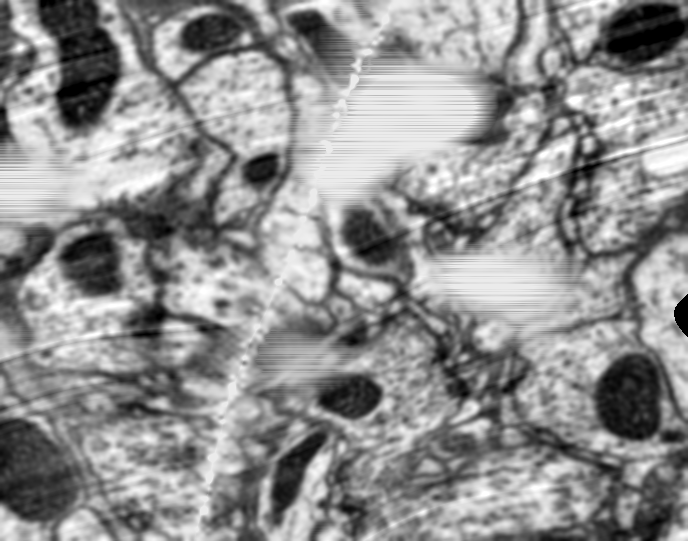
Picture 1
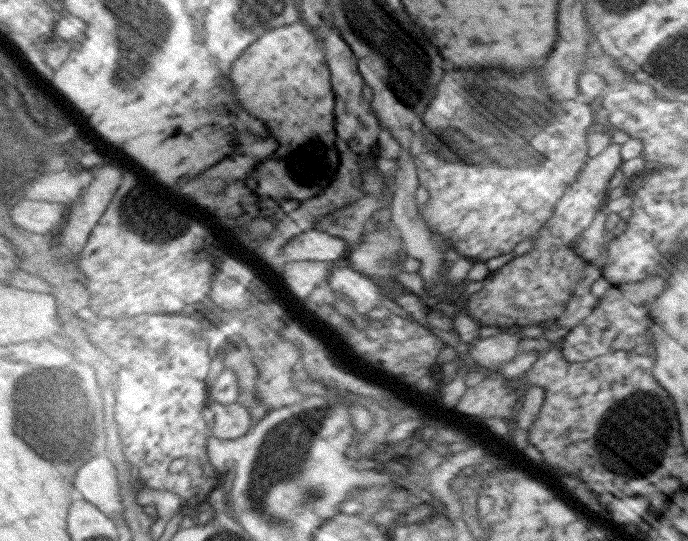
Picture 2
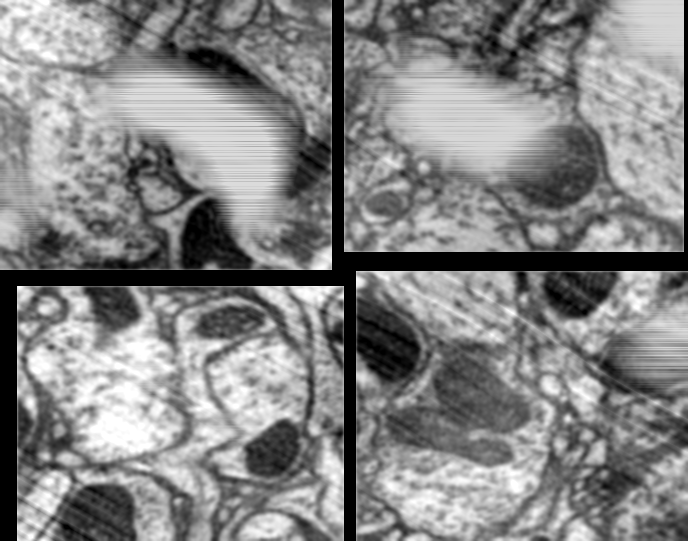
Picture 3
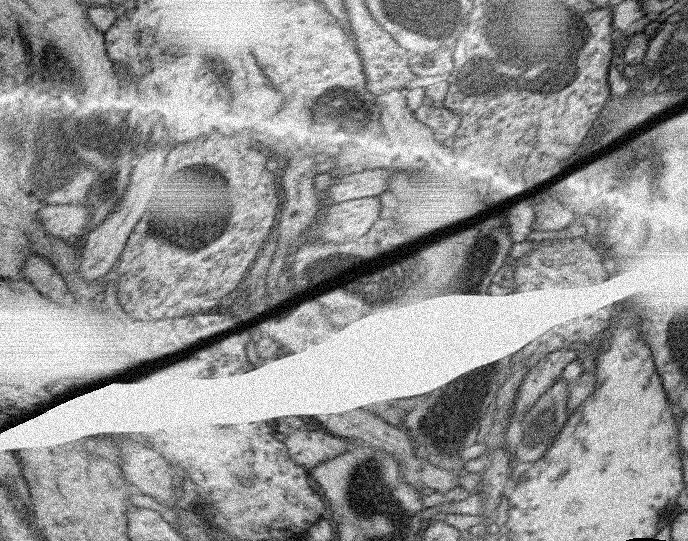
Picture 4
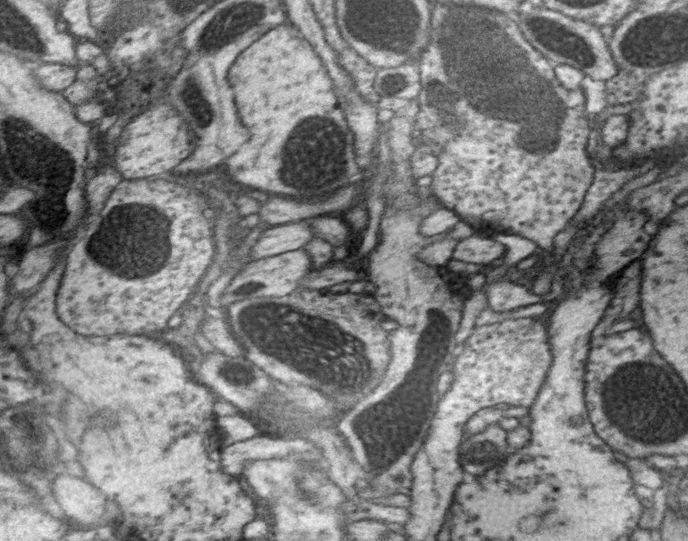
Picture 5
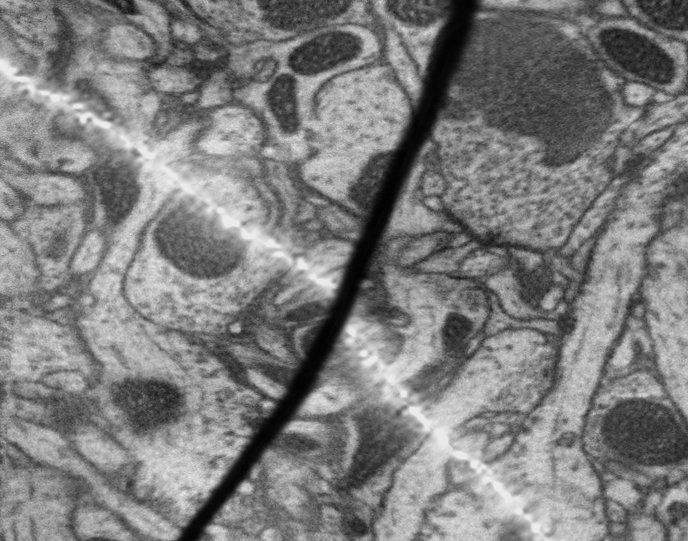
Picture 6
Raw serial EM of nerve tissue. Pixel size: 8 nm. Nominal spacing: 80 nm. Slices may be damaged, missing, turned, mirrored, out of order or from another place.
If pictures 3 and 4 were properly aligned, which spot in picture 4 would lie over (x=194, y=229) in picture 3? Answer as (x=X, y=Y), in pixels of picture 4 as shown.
(x=358, y=484)

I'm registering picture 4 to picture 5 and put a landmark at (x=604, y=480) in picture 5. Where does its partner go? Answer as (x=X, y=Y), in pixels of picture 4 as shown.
(x=649, y=440)

